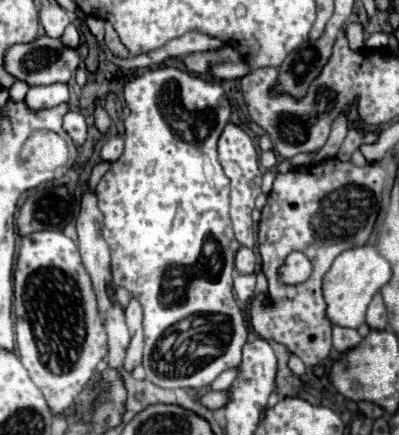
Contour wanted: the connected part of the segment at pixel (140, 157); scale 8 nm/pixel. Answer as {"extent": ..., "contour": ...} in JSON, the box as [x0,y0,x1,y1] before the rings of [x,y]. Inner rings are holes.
{"extent":[96,67,248,389],"contour":[[[158,67],[152,71],[146,71],[144,75],[132,79],[124,87],[124,99],[130,109],[128,119],[124,119],[126,125],[126,147],[120,159],[112,163],[112,167],[106,171],[106,175],[100,179],[96,193],[98,193],[98,205],[100,211],[104,213],[104,239],[110,247],[112,255],[112,281],[114,287],[124,287],[130,297],[138,299],[144,311],[144,337],[146,337],[146,347],[144,347],[144,361],[142,367],[146,369],[146,379],[152,381],[154,385],[162,389],[200,389],[208,387],[222,371],[230,367],[238,367],[242,359],[242,347],[248,339],[248,329],[246,329],[246,319],[234,299],[232,293],[232,273],[234,273],[234,253],[230,251],[230,241],[234,239],[232,223],[230,217],[206,217],[206,213],[228,213],[230,205],[230,181],[222,171],[222,165],[218,161],[216,153],[216,143],[218,137],[230,119],[230,103],[226,99],[226,93],[218,81],[204,81],[188,71],[180,71],[176,67]],[[180,327],[188,327],[186,333],[180,333]]]}

